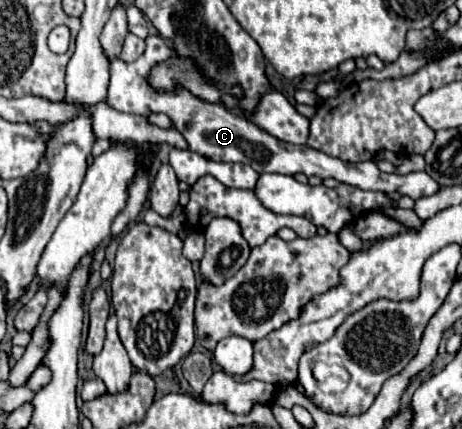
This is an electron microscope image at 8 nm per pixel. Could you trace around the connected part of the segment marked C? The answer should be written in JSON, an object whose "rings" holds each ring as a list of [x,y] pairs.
{"rings":[[[149,35],[145,43],[147,43],[145,53],[137,61],[129,63],[127,67],[111,67],[111,83],[109,83],[109,93],[107,93],[105,103],[109,103],[109,107],[117,111],[125,111],[133,115],[145,115],[145,117],[149,113],[169,115],[169,119],[173,119],[173,127],[185,137],[191,151],[213,161],[245,163],[245,165],[251,165],[257,173],[281,173],[281,175],[305,173],[307,177],[317,175],[321,179],[333,177],[341,183],[355,185],[359,189],[371,189],[371,191],[381,191],[381,193],[401,193],[401,195],[409,195],[411,199],[419,199],[419,197],[433,195],[439,191],[439,185],[425,171],[417,171],[409,175],[397,175],[397,173],[389,175],[389,173],[379,171],[375,161],[363,161],[363,163],[341,161],[337,157],[329,157],[321,151],[315,151],[307,145],[291,145],[291,143],[279,141],[277,137],[259,129],[253,121],[245,119],[243,115],[225,109],[223,105],[205,103],[205,99],[197,99],[195,95],[189,95],[185,87],[175,87],[173,91],[157,91],[147,81],[149,71],[157,63],[165,63],[167,59],[171,59],[173,51],[167,47],[167,43],[159,35]]]}

